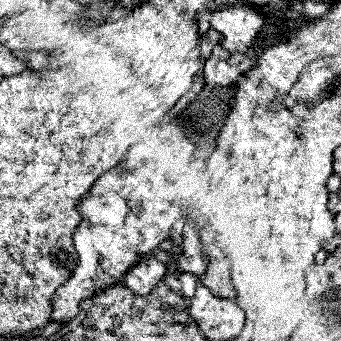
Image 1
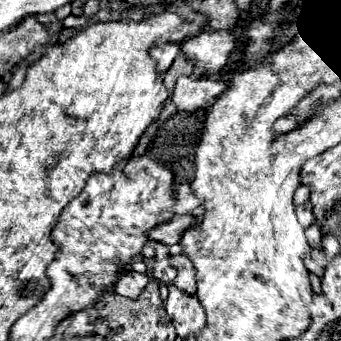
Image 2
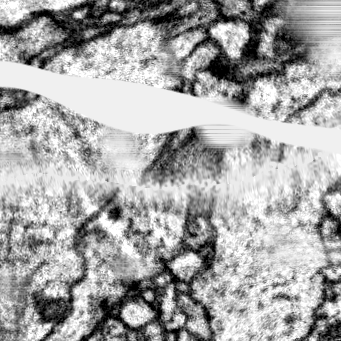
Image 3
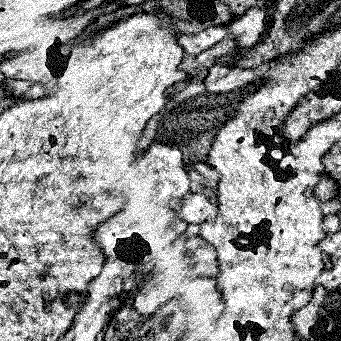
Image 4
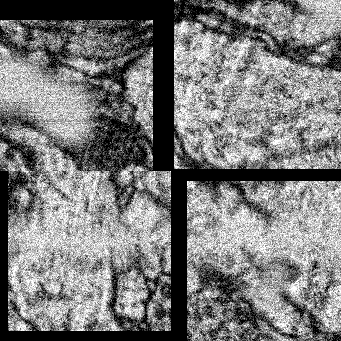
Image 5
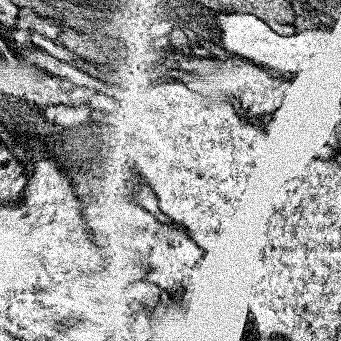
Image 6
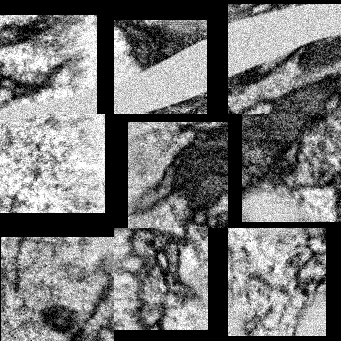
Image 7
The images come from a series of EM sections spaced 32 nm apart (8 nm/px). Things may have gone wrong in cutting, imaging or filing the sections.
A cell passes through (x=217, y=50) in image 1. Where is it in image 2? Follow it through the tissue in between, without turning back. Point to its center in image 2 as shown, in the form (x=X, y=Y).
(x=190, y=96)

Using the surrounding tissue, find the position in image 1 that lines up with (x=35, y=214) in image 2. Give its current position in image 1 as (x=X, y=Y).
(x=61, y=185)

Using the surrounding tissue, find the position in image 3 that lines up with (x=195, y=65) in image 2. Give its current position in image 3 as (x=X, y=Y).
(x=215, y=56)

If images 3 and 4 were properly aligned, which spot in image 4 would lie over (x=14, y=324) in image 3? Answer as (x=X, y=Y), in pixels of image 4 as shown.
(x=43, y=310)

